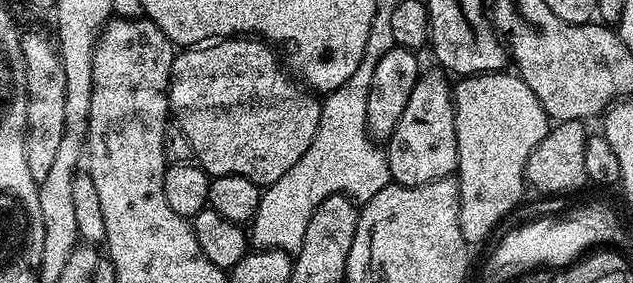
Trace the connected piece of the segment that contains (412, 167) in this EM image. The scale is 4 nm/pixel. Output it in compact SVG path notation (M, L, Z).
M436 71L429 75L428 72L421 74L414 89L410 89L406 109L402 109L402 117L398 117L398 125L386 141L392 182L404 187L417 187L430 181L447 179L456 171L458 141L454 129L454 87L451 82L448 84L447 74Z

